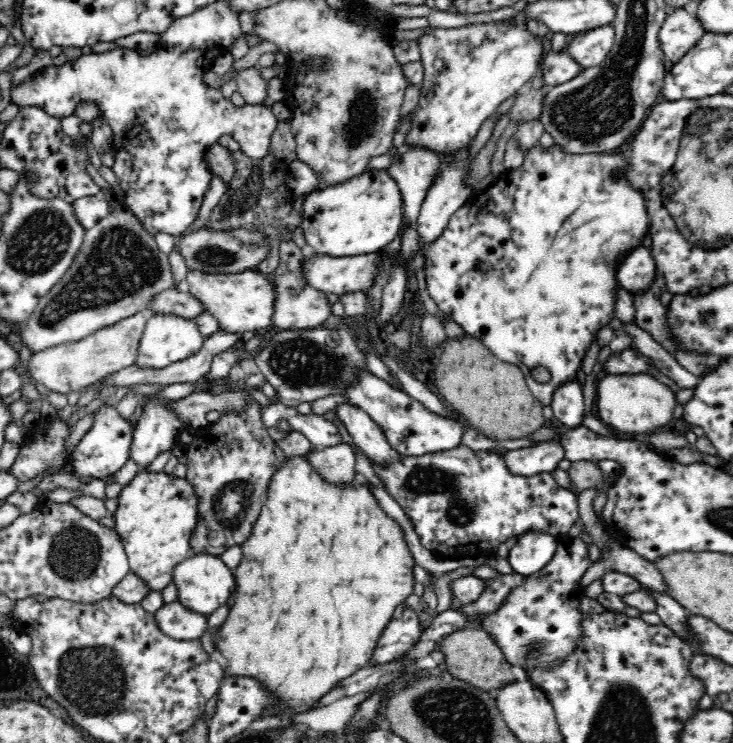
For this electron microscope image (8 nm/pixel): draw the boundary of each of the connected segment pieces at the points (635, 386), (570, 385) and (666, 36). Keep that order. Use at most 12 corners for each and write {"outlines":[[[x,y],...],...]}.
{"outlines":[[[649,373],[600,375],[597,417],[641,439],[674,414],[674,391]],[[578,380],[552,394],[554,421],[565,428],[582,426],[584,396]],[[674,8],[660,50],[678,63],[704,33],[696,15]]]}

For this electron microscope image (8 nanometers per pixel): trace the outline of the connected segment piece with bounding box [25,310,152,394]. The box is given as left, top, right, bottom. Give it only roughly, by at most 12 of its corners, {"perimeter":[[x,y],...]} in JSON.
{"perimeter":[[152,313],[28,355],[28,374],[66,394],[136,363]]}

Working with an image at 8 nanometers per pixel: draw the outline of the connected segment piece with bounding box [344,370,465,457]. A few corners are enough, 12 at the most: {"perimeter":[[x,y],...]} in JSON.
{"perimeter":[[368,370],[346,388],[401,456],[456,448],[465,427]]}

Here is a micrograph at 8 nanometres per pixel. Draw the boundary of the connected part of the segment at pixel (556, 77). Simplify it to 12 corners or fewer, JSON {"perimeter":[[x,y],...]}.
{"perimeter":[[566,51],[542,58],[544,86],[569,82],[583,68]]}

